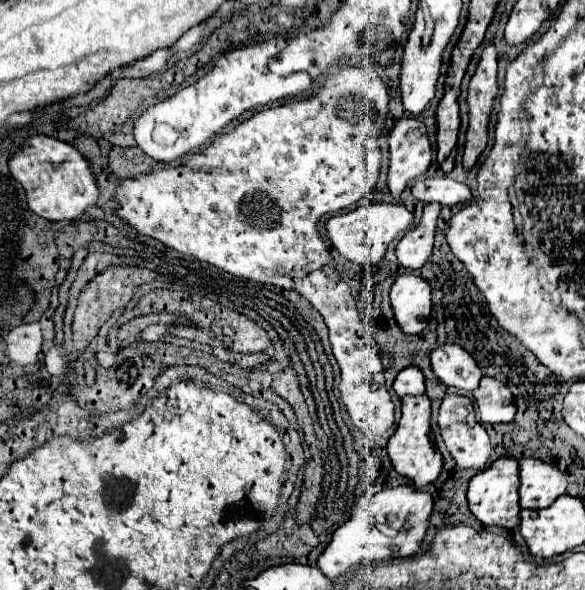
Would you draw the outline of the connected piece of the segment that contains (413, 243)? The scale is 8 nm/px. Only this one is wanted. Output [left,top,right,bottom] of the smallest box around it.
[397,203,441,269]

